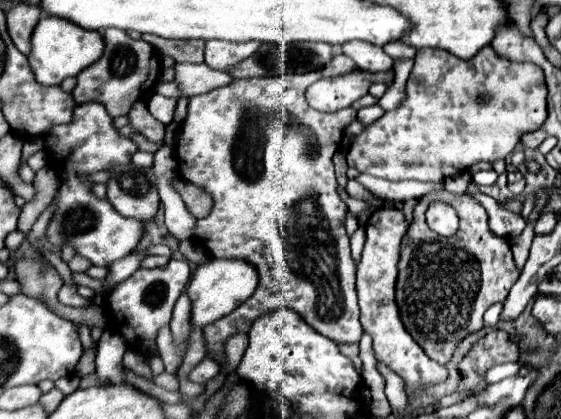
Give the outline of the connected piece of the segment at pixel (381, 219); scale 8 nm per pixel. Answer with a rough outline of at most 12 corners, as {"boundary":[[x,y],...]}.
{"boundary":[[376,208],[356,272],[376,358],[412,390],[446,380],[396,308],[400,208]]}

